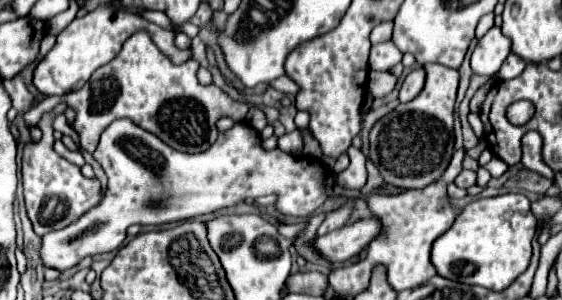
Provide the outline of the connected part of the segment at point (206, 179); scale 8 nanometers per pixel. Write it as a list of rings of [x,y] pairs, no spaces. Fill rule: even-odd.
[[[122,118],[122,128],[114,122],[102,132],[94,158],[108,176],[108,190],[102,202],[80,220],[42,238],[40,258],[46,268],[64,272],[86,256],[120,248],[126,238],[124,232],[132,224],[158,226],[180,222],[268,194],[278,196],[276,210],[280,214],[308,218],[328,200],[328,172],[320,160],[296,158],[278,148],[264,150],[258,130],[246,122],[236,122],[228,132],[218,134],[218,140],[206,152],[184,154]]]

